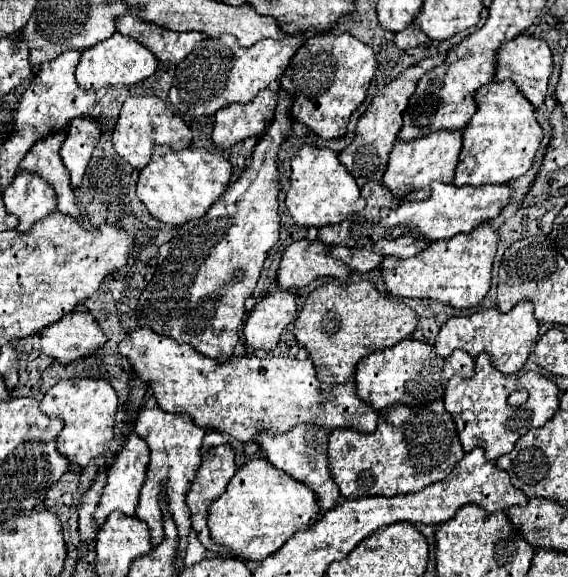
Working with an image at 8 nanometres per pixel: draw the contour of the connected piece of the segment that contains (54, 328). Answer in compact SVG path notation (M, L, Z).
M83 309L61 317L57 323L51 323L39 335L43 353L63 365L75 363L97 353L105 343L105 335L95 323L93 315Z

